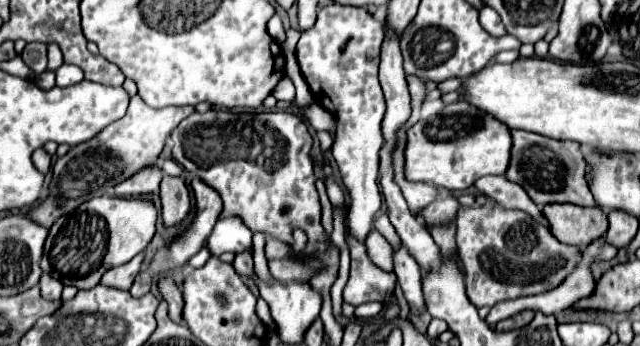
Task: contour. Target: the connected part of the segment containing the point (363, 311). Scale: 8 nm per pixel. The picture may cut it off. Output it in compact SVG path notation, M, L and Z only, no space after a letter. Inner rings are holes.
M367 303L367 305L359 305L355 309L355 317L359 319L371 319L371 317L377 317L381 313L381 303Z

